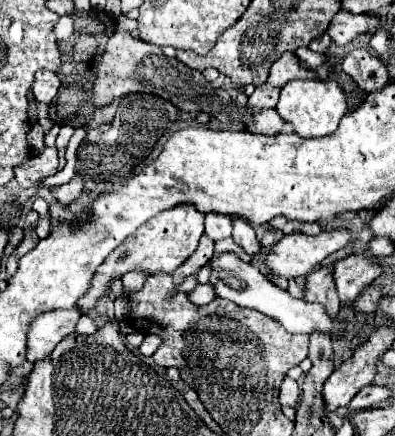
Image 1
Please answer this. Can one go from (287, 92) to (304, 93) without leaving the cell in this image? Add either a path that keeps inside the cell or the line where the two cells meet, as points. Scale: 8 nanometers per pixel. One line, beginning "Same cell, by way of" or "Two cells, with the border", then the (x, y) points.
Same cell, by way of (295, 92)

